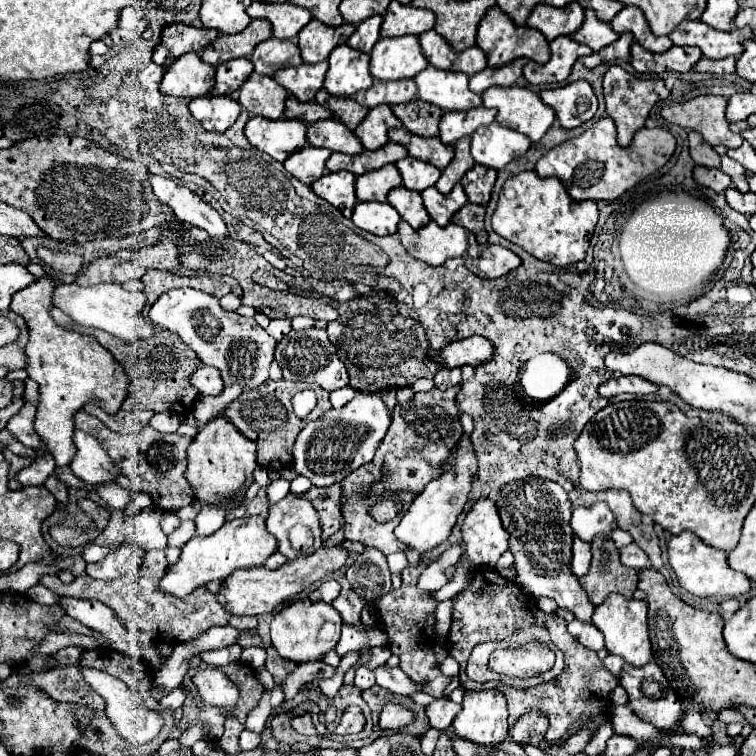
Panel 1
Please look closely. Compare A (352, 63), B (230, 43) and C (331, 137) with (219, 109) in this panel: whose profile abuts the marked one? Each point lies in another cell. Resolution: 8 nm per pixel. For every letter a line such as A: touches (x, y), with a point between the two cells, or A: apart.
A: apart
B: apart
C: apart

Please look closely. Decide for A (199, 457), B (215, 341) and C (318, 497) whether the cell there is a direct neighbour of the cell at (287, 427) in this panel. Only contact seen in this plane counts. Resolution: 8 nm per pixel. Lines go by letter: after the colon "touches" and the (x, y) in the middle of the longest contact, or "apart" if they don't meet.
A: touches (243, 435)
B: touches (244, 391)
C: apart

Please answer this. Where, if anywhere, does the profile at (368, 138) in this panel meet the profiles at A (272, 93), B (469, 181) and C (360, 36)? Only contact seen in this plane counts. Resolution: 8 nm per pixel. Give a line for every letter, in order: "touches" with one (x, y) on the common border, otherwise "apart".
A: apart
B: apart
C: apart

